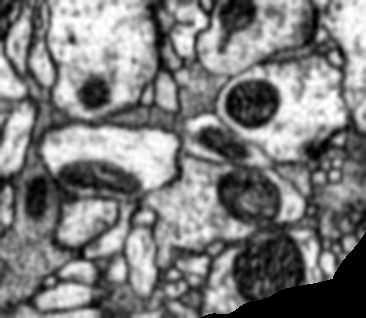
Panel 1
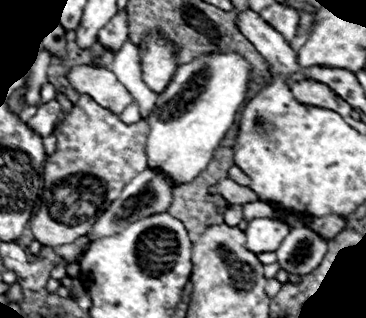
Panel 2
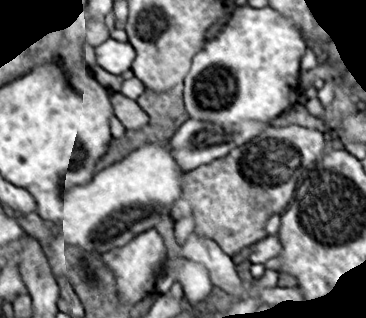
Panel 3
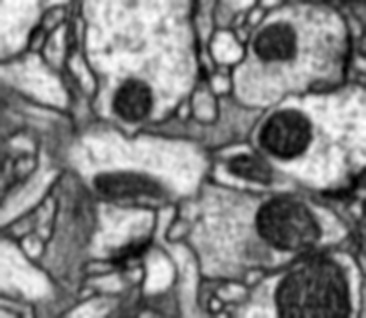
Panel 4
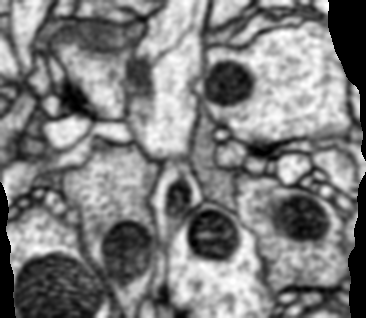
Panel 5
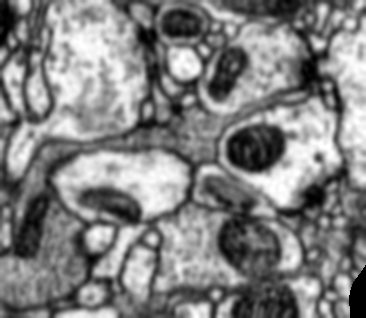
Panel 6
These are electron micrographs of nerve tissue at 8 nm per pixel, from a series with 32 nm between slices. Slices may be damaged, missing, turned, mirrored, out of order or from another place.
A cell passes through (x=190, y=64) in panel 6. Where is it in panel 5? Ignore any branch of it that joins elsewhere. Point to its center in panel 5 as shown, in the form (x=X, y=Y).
(x=289, y=168)

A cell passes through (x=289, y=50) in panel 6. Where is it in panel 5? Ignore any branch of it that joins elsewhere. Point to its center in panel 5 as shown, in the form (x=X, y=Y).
(x=299, y=235)

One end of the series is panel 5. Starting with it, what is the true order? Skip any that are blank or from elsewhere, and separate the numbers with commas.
5, 4, 3, 1, 2, 6

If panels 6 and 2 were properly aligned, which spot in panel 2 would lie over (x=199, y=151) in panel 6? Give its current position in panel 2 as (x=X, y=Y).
(x=182, y=203)

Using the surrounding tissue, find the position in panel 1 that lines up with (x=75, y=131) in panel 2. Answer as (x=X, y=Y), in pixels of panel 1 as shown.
(x=191, y=232)

